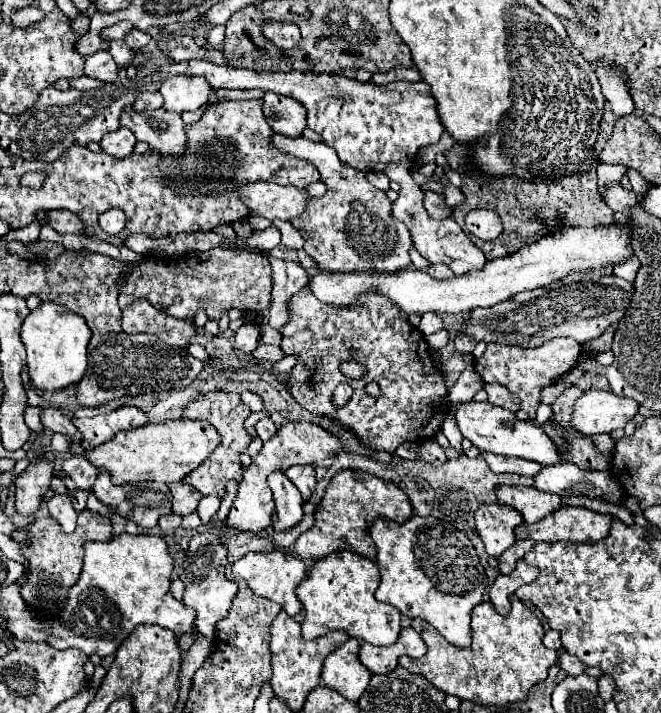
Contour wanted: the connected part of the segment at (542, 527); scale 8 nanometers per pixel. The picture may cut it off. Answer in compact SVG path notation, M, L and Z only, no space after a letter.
M562 506L536 524L520 524L516 528L518 538L532 538L534 542L584 542L594 544L604 540L610 532L614 516L598 514L588 508Z

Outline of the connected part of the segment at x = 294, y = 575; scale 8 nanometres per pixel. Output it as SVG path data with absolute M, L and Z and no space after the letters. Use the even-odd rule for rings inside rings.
M272 550L272 552L262 552L262 554L248 552L234 564L232 572L234 576L240 576L254 594L262 598L270 598L272 602L278 602L288 616L296 616L302 610L302 604L296 598L294 590L306 578L306 566L300 558L292 556L290 552L286 550Z

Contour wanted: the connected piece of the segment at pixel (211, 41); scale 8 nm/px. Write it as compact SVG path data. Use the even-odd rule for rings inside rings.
M214 26L208 33L208 44L213 48L219 48L223 45L225 36L225 26Z

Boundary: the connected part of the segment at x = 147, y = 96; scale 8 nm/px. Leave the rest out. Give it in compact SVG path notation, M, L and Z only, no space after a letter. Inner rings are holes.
M142 92L138 96L138 100L134 102L134 110L142 112L142 110L156 110L162 106L162 96L160 92Z

